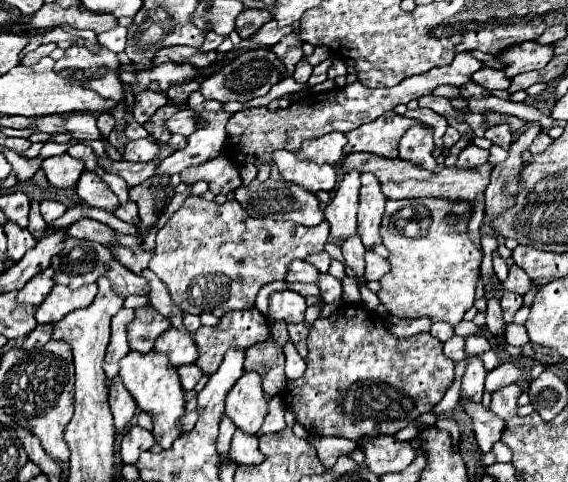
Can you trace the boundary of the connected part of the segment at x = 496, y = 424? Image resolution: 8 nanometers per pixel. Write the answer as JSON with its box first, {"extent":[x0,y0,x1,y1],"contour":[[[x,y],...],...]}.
{"extent":[460,397,504,453],"contour":[[[460,397],[460,403],[462,403],[464,411],[466,411],[466,407],[470,407],[470,419],[472,419],[476,443],[480,445],[480,449],[484,453],[488,453],[492,449],[492,445],[496,441],[500,441],[500,437],[504,433],[504,421],[498,415],[494,415],[492,411],[484,409],[482,403],[466,401],[464,397]]]}

